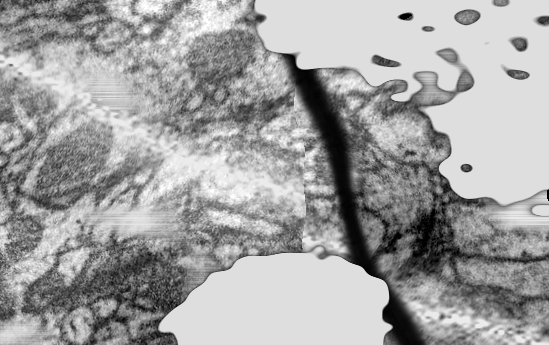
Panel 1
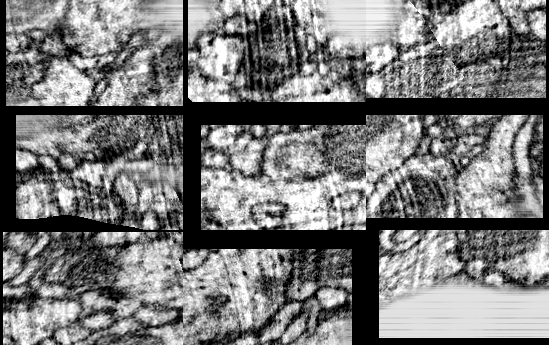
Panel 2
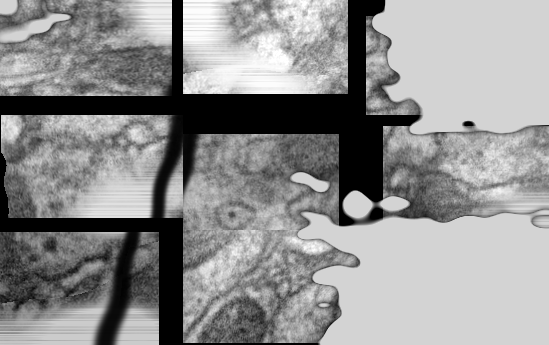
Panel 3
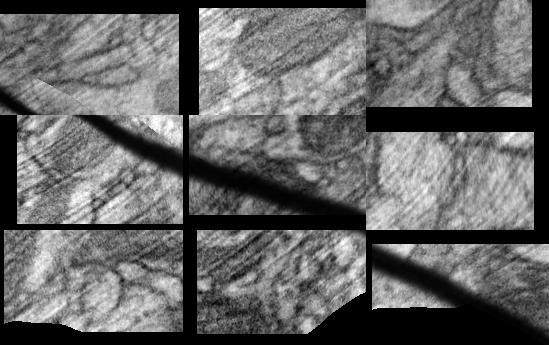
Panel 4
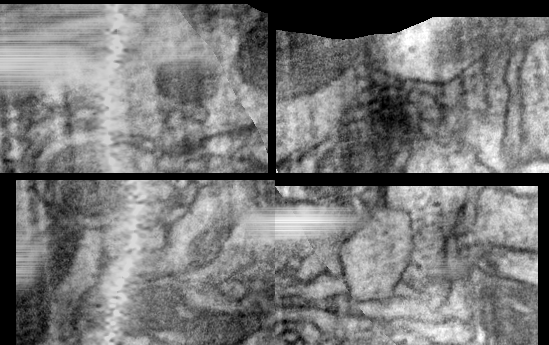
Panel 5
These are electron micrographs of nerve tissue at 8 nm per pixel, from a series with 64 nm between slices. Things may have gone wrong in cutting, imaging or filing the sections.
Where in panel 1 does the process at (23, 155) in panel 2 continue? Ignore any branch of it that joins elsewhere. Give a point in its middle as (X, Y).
(105, 308)

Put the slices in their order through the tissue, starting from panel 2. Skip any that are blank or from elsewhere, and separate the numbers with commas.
2, 3, 4, 5, 1

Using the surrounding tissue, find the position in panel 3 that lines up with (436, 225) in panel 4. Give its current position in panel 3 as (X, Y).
(330, 51)

